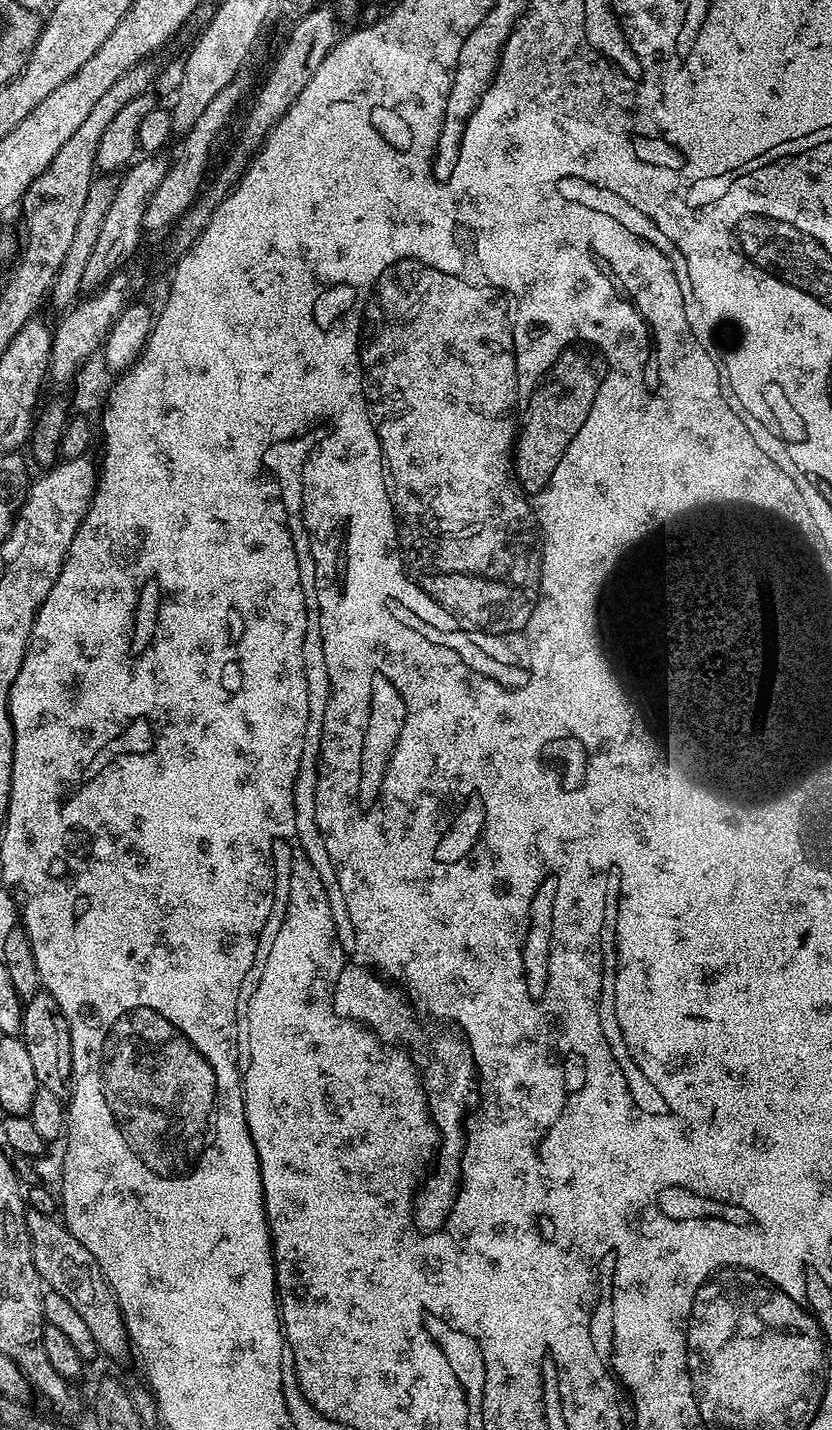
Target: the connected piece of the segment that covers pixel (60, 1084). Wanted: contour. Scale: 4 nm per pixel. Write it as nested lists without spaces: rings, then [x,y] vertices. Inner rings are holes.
[[[39,991],[34,998],[30,998],[24,1006],[19,1037],[23,1040],[27,1052],[30,1054],[34,1074],[38,1077],[41,1088],[51,1090],[59,1100],[67,1101],[72,1095],[72,1039],[70,1026],[66,1022],[66,1014],[62,1014],[62,1006],[49,992]]]

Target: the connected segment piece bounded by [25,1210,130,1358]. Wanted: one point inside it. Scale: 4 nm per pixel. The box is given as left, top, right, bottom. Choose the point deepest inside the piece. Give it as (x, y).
(66, 1267)

